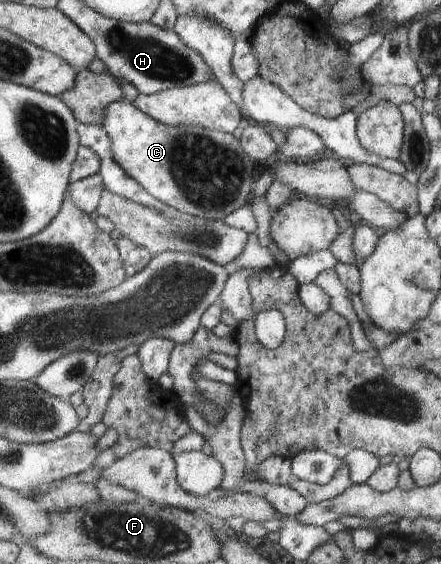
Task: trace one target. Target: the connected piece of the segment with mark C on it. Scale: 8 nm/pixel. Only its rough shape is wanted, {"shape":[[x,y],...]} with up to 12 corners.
{"shape":[[128,100],[102,124],[114,160],[180,215],[248,204],[231,133],[167,126]]}

